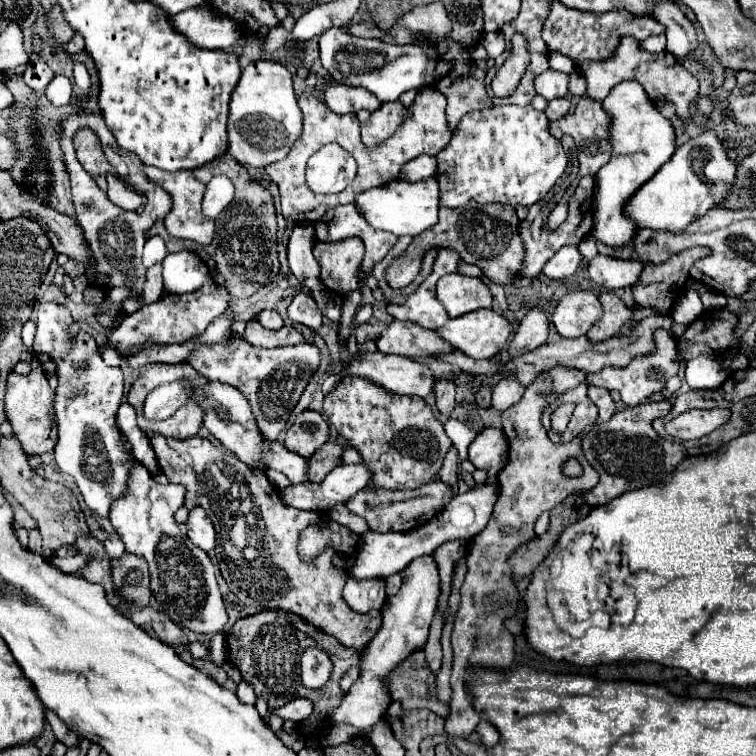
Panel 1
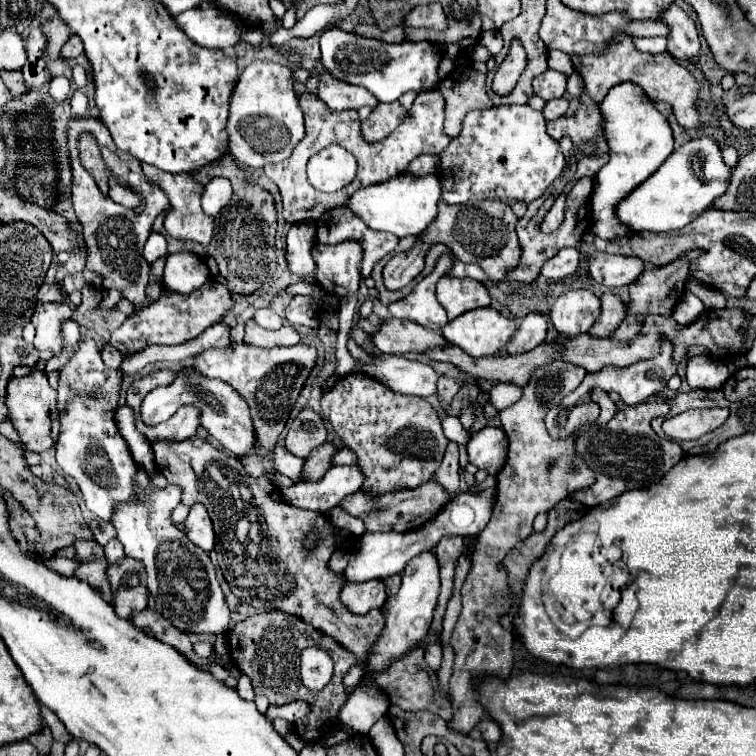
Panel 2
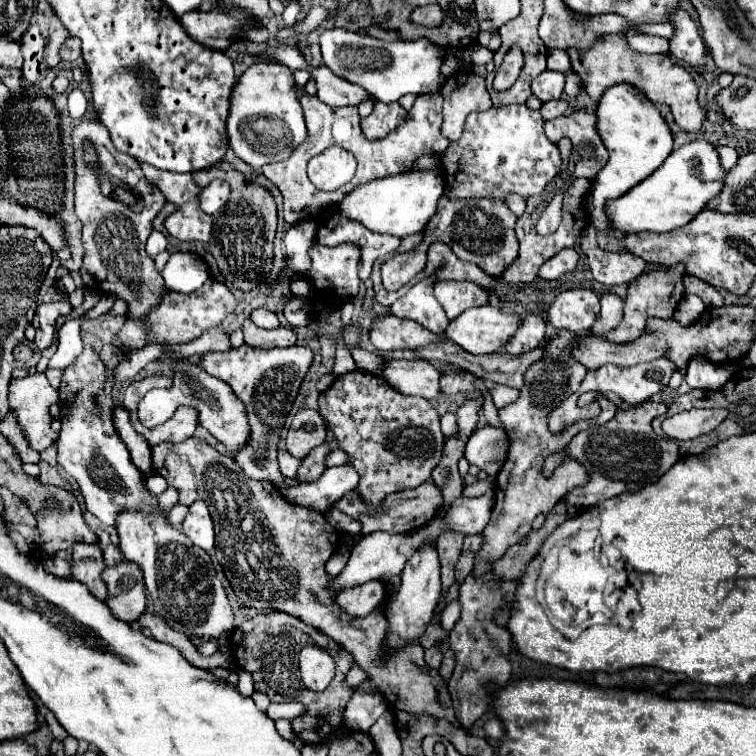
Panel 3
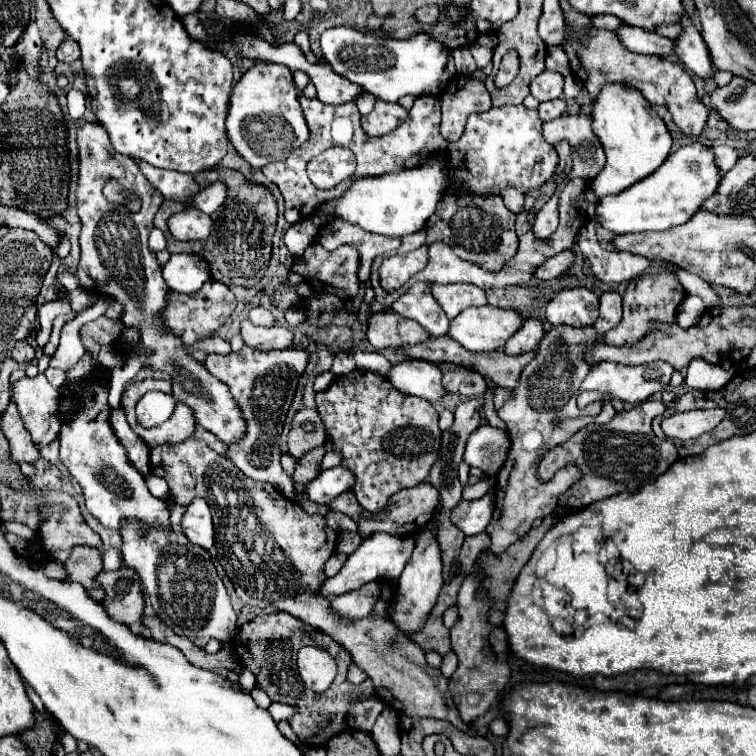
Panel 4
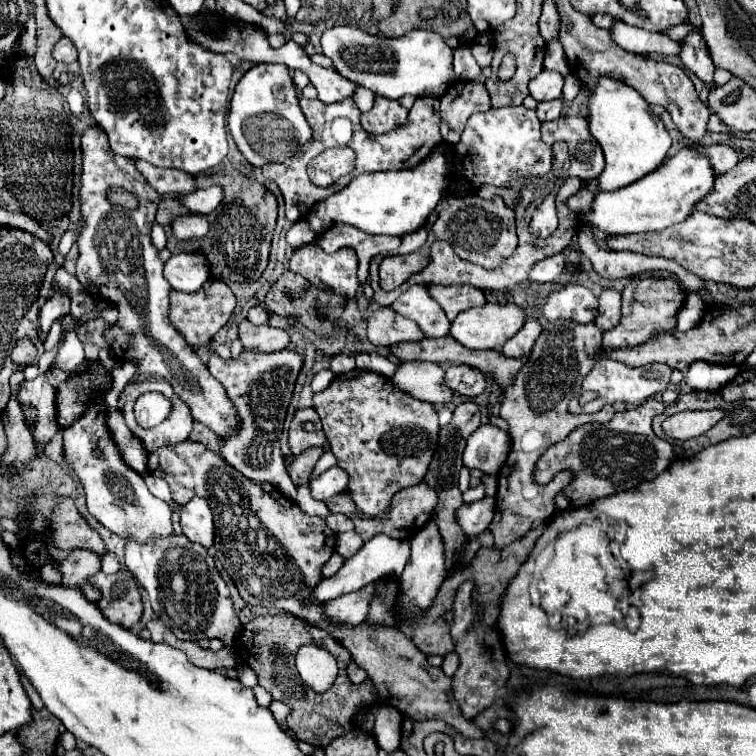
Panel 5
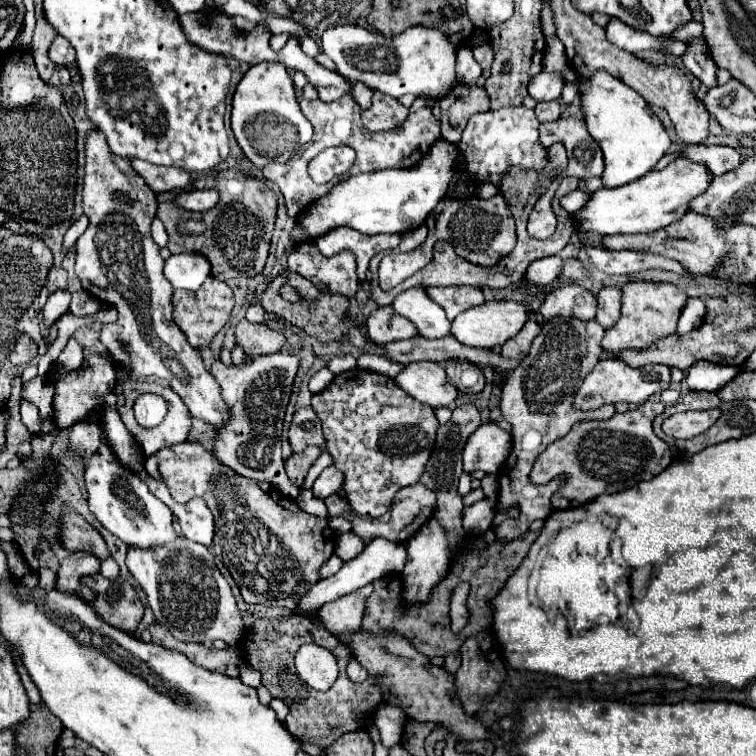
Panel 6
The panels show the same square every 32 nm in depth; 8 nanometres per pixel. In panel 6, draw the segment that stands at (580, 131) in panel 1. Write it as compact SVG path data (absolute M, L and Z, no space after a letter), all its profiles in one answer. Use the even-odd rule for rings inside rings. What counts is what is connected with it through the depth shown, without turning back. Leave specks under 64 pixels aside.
M560 118L554 122L540 124L540 142L552 146L554 142L564 142L568 150L568 176L588 180L600 176L604 170L602 150L592 140L582 118Z

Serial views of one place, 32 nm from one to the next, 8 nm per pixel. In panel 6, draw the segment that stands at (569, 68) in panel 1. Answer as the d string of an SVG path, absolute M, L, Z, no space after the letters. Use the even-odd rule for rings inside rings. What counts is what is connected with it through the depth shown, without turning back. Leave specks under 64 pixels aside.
M550 36L546 40L546 52L544 52L544 70L548 72L564 72L568 67L568 58L562 42L556 36Z

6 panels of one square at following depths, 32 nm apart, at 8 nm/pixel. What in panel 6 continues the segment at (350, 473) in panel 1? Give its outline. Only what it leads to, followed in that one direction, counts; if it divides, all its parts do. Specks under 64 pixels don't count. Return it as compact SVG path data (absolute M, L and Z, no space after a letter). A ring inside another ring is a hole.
M330 466L326 468L312 484L312 494L314 498L328 498L336 492L342 490L342 484L344 484L344 474L336 468L336 466Z

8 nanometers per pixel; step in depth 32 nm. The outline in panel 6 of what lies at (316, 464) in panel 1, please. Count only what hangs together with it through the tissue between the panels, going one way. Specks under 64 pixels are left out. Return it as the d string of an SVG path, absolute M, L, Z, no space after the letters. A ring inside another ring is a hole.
M308 446L304 452L300 454L292 454L288 460L286 460L286 472L288 472L288 478L292 480L294 486L302 486L304 484L304 478L310 470L310 466L316 462L316 458L320 456L320 448L316 446Z

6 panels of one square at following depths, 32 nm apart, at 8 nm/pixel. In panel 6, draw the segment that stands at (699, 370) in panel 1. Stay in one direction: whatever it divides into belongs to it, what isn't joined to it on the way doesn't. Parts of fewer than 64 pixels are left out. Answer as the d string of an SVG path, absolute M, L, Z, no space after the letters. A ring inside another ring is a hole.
M694 364L686 374L686 384L690 390L706 390L718 392L732 380L740 370L736 366L720 366L720 364Z

